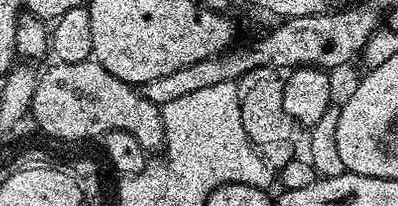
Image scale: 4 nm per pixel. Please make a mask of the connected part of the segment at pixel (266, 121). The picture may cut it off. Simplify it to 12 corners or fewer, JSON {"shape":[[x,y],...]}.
{"shape":[[279,69],[236,82],[244,132],[262,160],[295,159],[294,119],[284,110]]}

